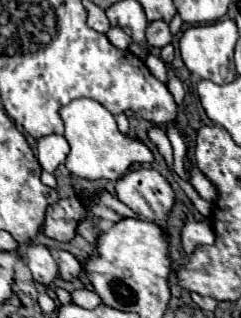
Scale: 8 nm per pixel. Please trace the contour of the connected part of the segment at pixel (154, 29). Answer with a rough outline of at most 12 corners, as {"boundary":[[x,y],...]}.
{"boundary":[[163,20],[149,22],[149,46],[163,48],[171,42],[171,32]]}

